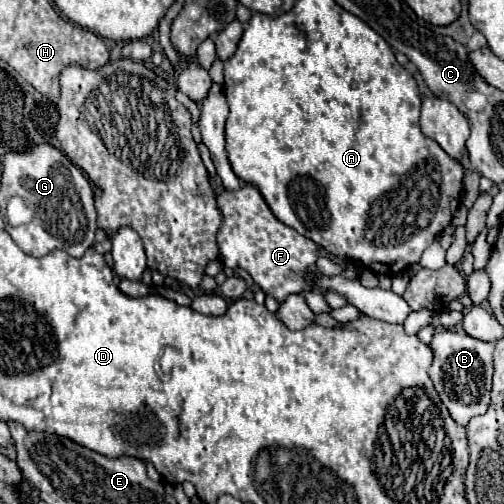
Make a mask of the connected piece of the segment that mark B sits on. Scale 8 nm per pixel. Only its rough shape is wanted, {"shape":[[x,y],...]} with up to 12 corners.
{"shape":[[453,330],[431,340],[429,378],[467,426],[489,406],[493,344]]}

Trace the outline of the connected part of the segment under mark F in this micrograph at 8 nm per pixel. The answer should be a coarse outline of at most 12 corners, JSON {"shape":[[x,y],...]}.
{"shape":[[255,186],[221,190],[217,244],[279,302],[311,288],[317,246]]}

